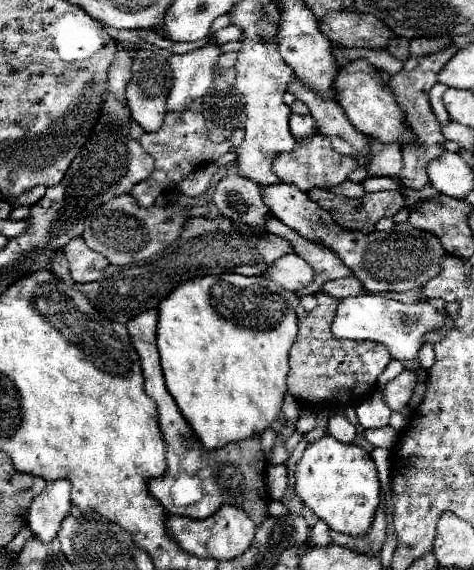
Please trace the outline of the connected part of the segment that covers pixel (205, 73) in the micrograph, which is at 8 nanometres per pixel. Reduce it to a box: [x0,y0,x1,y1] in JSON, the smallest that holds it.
[168,41,220,111]

